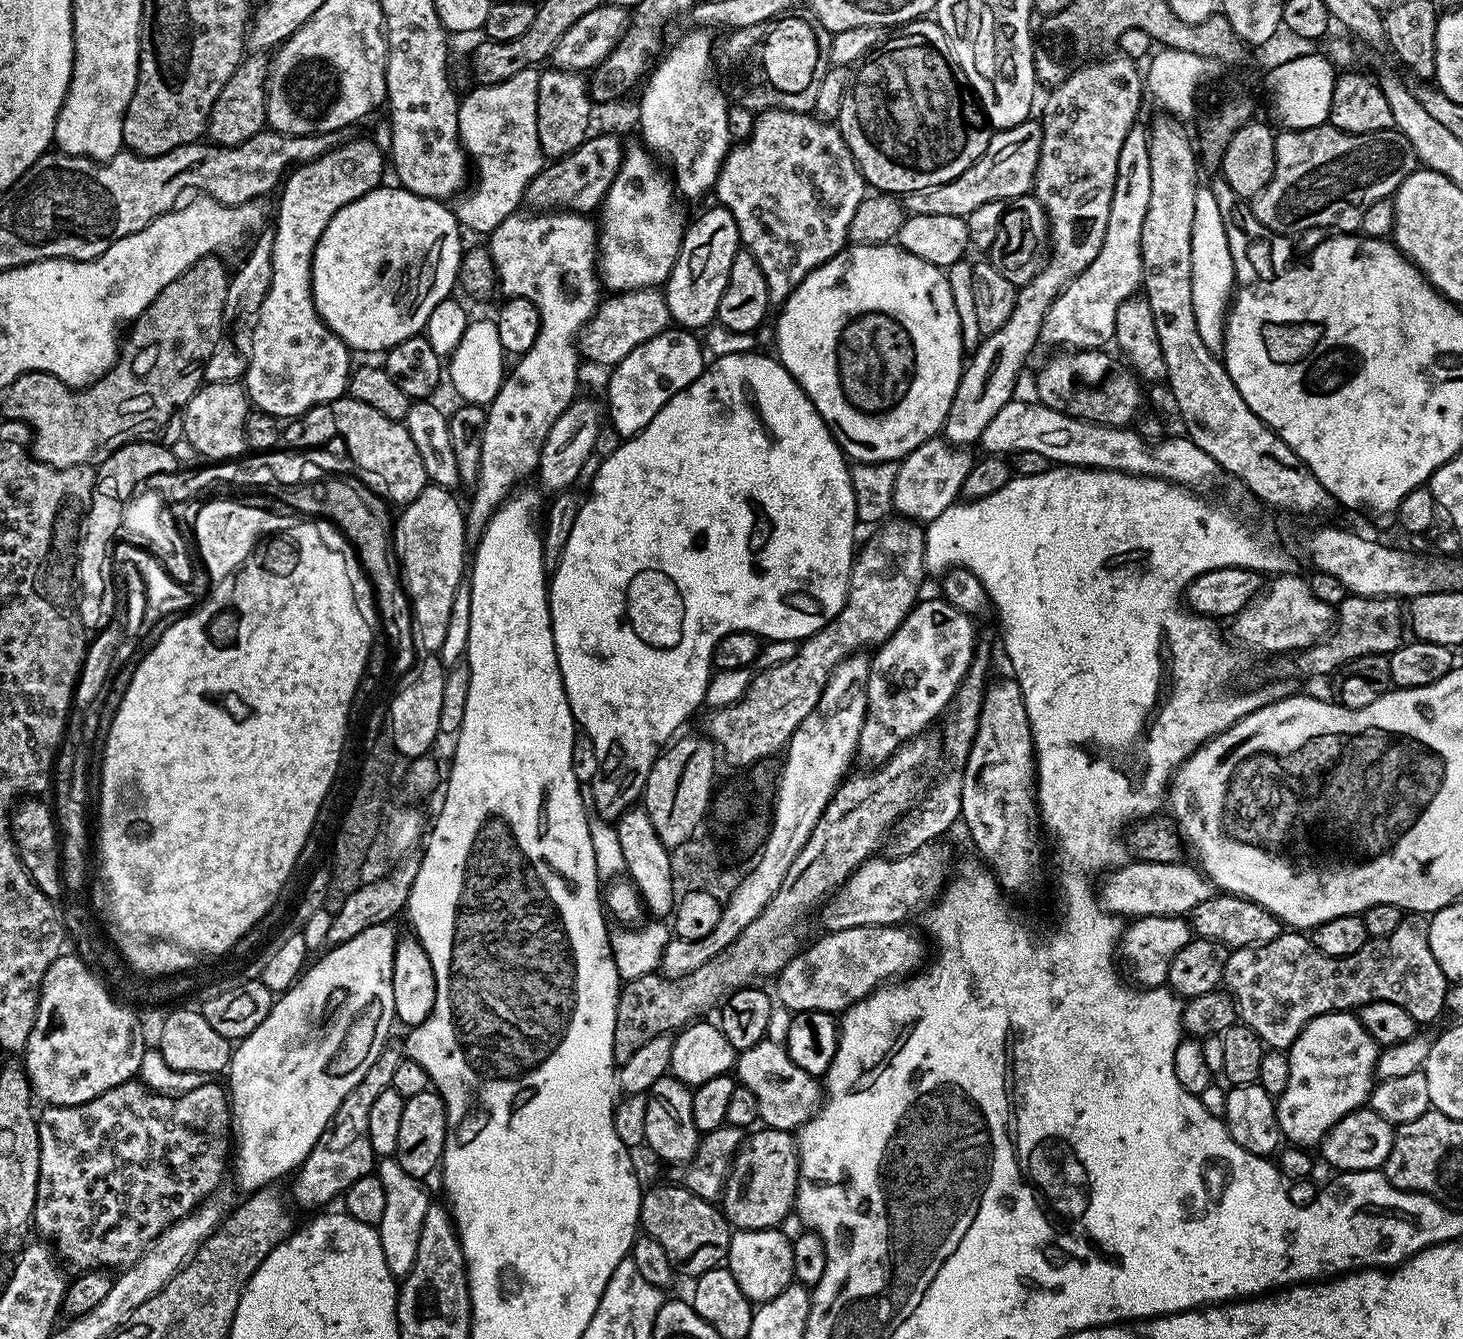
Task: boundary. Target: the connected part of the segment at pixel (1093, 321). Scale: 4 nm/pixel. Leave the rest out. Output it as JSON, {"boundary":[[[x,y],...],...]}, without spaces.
{"boundary":[[[1143,123],[1132,125],[1126,142],[1118,154],[1118,174],[1114,185],[1114,198],[1106,226],[1106,238],[1098,258],[1075,276],[1058,294],[1042,322],[1039,339],[1048,344],[1060,344],[1064,350],[1100,350],[1116,334],[1118,306],[1137,295],[1142,284],[1142,222],[1150,206],[1150,146],[1148,128]]]}

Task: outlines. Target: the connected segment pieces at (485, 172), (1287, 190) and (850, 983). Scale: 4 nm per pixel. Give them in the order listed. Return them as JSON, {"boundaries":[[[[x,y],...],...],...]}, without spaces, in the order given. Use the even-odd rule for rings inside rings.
{"boundaries":[[[[527,68],[506,82],[473,87],[473,91],[459,101],[458,126],[460,143],[474,157],[474,168],[478,170],[478,184],[472,192],[456,206],[457,220],[465,229],[490,234],[505,218],[515,215],[521,207],[525,190],[530,181],[544,167],[544,156],[540,150],[537,130],[537,90],[540,72]]],[[[1324,123],[1317,128],[1298,129],[1296,131],[1284,130],[1277,135],[1276,138],[1276,161],[1274,162],[1274,174],[1270,178],[1270,182],[1261,190],[1260,195],[1251,197],[1250,211],[1253,216],[1258,218],[1258,222],[1262,222],[1262,226],[1266,226],[1271,232],[1277,232],[1279,236],[1289,238],[1295,237],[1295,232],[1308,232],[1311,228],[1332,228],[1328,230],[1339,230],[1344,234],[1352,234],[1357,231],[1362,222],[1362,214],[1366,214],[1366,210],[1370,210],[1370,206],[1374,206],[1374,202],[1379,200],[1387,200],[1395,193],[1396,188],[1402,183],[1411,172],[1417,171],[1418,159],[1415,154],[1414,146],[1407,140],[1405,134],[1396,127],[1390,127],[1386,130],[1374,130],[1370,134],[1354,134],[1353,132],[1343,132],[1337,128],[1333,128],[1331,124]]],[[[904,926],[838,929],[825,935],[805,952],[804,949],[797,951],[796,957],[778,974],[775,995],[778,1000],[780,995],[789,1013],[843,1013],[859,1000],[865,1000],[885,982],[901,974],[915,974],[926,964],[925,937],[907,932]]]]}

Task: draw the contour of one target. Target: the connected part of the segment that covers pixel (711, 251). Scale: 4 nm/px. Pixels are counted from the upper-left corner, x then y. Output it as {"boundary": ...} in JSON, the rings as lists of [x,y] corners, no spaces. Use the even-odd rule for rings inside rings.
{"boundary":[[[722,206],[708,208],[696,221],[684,230],[680,253],[663,289],[668,314],[681,329],[707,329],[716,320],[716,311],[722,302],[726,282],[730,278],[730,266],[734,266],[734,254],[741,251],[740,231],[734,222],[734,214]]]}

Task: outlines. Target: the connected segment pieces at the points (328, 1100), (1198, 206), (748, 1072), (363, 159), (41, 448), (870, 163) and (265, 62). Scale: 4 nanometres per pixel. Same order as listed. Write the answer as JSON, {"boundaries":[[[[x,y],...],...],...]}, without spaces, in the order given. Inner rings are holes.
{"boundaries":[[[[364,931],[356,937],[350,938],[349,941],[344,941],[341,944],[329,947],[327,951],[323,953],[325,956],[322,957],[316,965],[313,963],[311,967],[300,976],[296,983],[273,1003],[270,1014],[266,1014],[262,1026],[258,1026],[258,1030],[254,1030],[245,1040],[239,1041],[239,1043],[233,1047],[232,1058],[229,1060],[226,1069],[226,1077],[228,1076],[226,1088],[230,1093],[230,1107],[234,1121],[236,1184],[241,1188],[241,1193],[251,1194],[267,1189],[269,1185],[271,1185],[268,1184],[271,1180],[276,1180],[279,1176],[286,1175],[288,1171],[291,1173],[293,1170],[299,1169],[305,1158],[310,1154],[312,1147],[320,1141],[321,1134],[327,1132],[330,1125],[335,1121],[338,1106],[342,1106],[346,1094],[350,1094],[350,1090],[354,1090],[354,1086],[358,1086],[358,1082],[362,1082],[362,1078],[366,1078],[366,1070],[370,1070],[370,1066],[374,1066],[374,1058],[378,1058],[378,1054],[383,1052],[389,1043],[388,1031],[391,1030],[392,1024],[394,1025],[394,1021],[396,1020],[392,962],[394,960],[394,954],[396,953],[396,943],[398,940],[396,936],[390,936],[387,940],[376,940],[373,942],[371,948],[371,946],[368,945],[368,937],[369,933]]],[[[1197,187],[1194,202],[1194,234],[1192,235],[1192,253],[1194,254],[1192,309],[1194,318],[1198,322],[1200,335],[1205,338],[1219,337],[1223,333],[1226,317],[1230,311],[1230,301],[1234,296],[1236,271],[1228,249],[1228,231],[1224,225],[1224,218],[1225,213],[1218,210],[1218,198],[1214,198],[1211,187]]],[[[772,1038],[759,1040],[754,1046],[747,1048],[745,1052],[739,1053],[736,1057],[734,1076],[743,1088],[750,1090],[750,1094],[754,1094],[754,1098],[758,1102],[760,1120],[767,1127],[777,1128],[783,1132],[792,1132],[803,1128],[808,1119],[815,1116],[816,1109],[822,1103],[821,1081],[815,1076],[806,1074],[806,1070],[802,1070],[802,1066],[798,1066],[788,1057],[787,1047],[783,1043],[775,1044]]],[[[371,139],[352,140],[349,144],[326,153],[325,156],[323,153],[317,155],[315,160],[301,163],[283,181],[282,191],[279,193],[280,213],[276,216],[272,243],[272,281],[260,307],[258,323],[255,325],[257,328],[252,332],[252,352],[250,351],[248,356],[248,371],[242,377],[248,399],[259,411],[271,418],[300,418],[312,407],[318,407],[320,404],[331,405],[332,401],[339,400],[348,391],[350,349],[328,329],[316,313],[316,304],[312,301],[312,255],[326,226],[330,226],[330,218],[334,218],[334,214],[338,214],[342,206],[381,187],[384,164],[386,168],[385,153],[380,152]]],[[[215,255],[203,256],[198,262],[194,262],[187,270],[178,278],[174,278],[174,282],[170,282],[170,286],[166,286],[158,294],[158,298],[154,298],[154,302],[150,302],[150,306],[142,315],[136,317],[131,325],[132,333],[128,337],[123,337],[122,347],[118,352],[118,359],[113,364],[109,372],[104,373],[99,380],[93,380],[83,390],[73,390],[64,384],[58,378],[54,378],[49,372],[24,372],[18,377],[13,384],[8,385],[3,393],[4,404],[8,407],[8,412],[16,420],[21,420],[24,424],[29,424],[36,431],[36,449],[34,455],[37,460],[52,465],[53,468],[77,468],[80,464],[89,466],[98,466],[112,452],[116,452],[124,444],[135,444],[141,440],[155,437],[155,432],[159,428],[164,428],[168,424],[168,419],[172,415],[179,413],[185,407],[188,400],[191,399],[197,391],[199,391],[202,381],[204,380],[204,364],[210,358],[210,354],[214,350],[216,343],[222,338],[220,331],[225,331],[224,307],[226,306],[226,290],[230,279],[229,269],[224,269],[224,264]]],[[[935,19],[912,20],[901,32],[901,36],[887,37],[855,69],[838,117],[839,130],[860,173],[880,194],[907,194],[926,186],[942,186],[966,171],[992,141],[988,117]]],[[[258,52],[244,57],[234,74],[230,76],[222,92],[215,99],[208,115],[207,137],[211,143],[221,147],[236,147],[254,134],[260,133],[267,125],[268,96],[267,81],[270,58],[267,53]],[[256,55],[256,56],[252,56]]]]}

